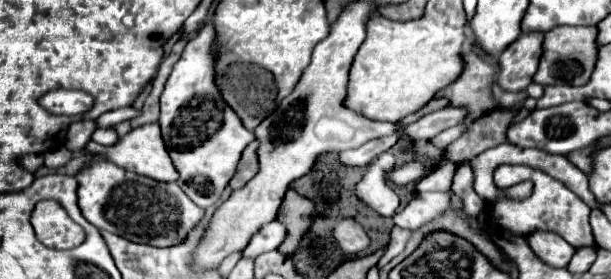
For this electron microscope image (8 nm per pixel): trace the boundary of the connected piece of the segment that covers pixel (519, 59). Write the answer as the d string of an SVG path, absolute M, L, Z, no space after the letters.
M542 33L520 35L498 57L496 83L510 93L520 93L532 83L542 55Z

